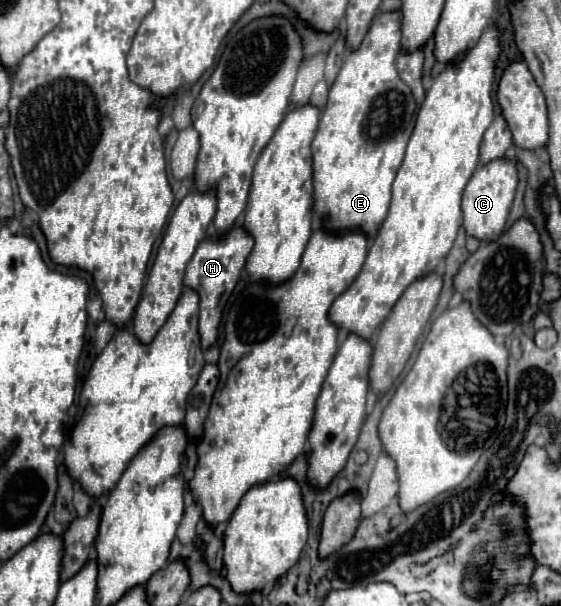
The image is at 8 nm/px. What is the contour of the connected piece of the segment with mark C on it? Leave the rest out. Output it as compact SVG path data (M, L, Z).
M503 158L493 160L489 164L479 164L477 170L473 172L471 180L465 186L463 200L461 200L461 210L463 210L463 228L467 236L473 236L477 240L487 240L493 242L501 236L509 208L513 204L517 188L517 168L513 162L505 162Z

